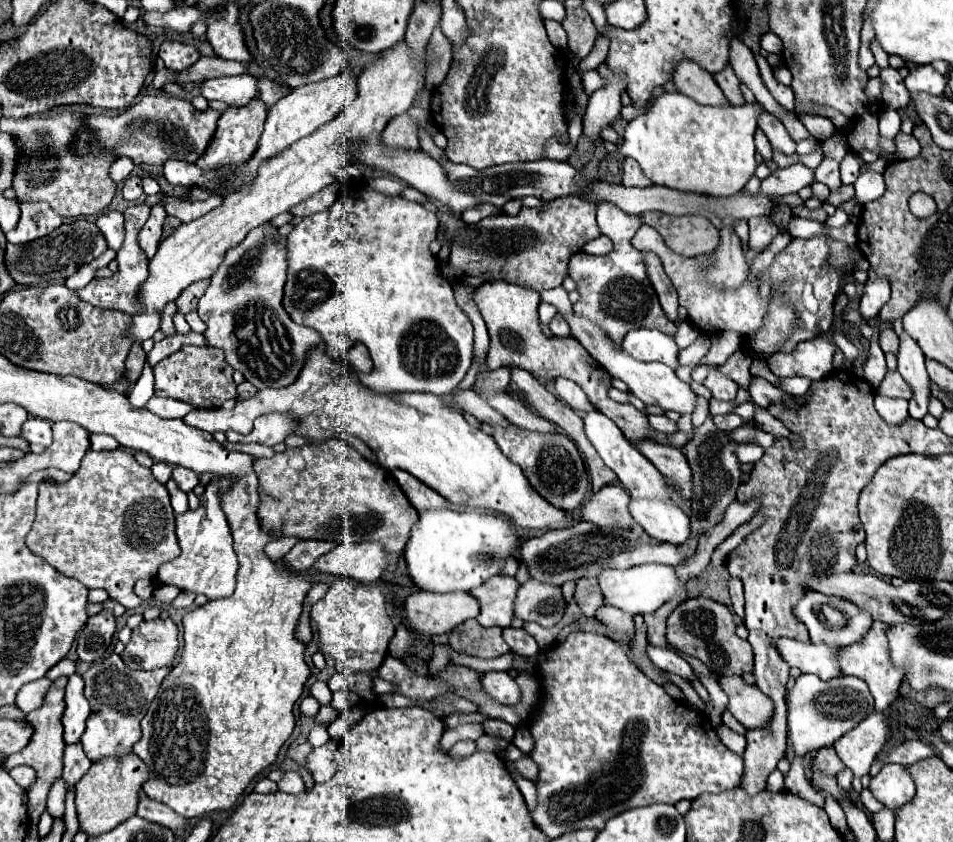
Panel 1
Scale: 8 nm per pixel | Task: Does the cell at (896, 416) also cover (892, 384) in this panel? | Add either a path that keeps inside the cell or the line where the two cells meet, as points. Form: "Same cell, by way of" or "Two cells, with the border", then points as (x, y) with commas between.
Two cells, with the border (876, 393), (879, 393), (884, 397), (894, 399), (905, 399), (908, 401)

